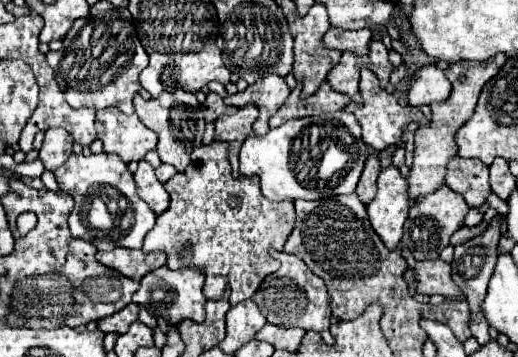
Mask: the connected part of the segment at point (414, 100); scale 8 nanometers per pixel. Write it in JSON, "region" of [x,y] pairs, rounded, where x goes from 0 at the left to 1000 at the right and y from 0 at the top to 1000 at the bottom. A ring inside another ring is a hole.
{"region":[[[817,185],[790,230],[786,280],[793,297],[824,297],[832,286],[855,286],[871,263],[871,235],[859,202],[844,185]]]}

